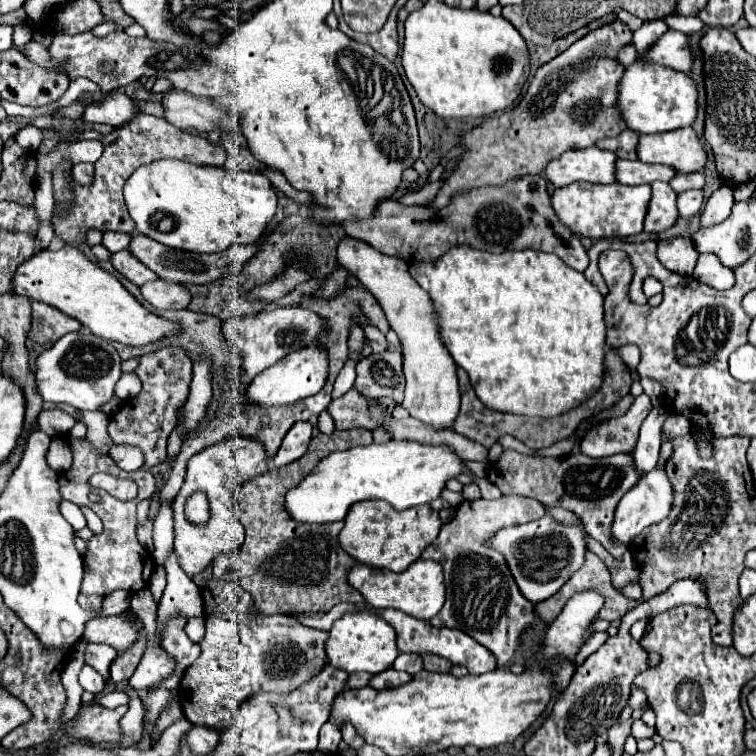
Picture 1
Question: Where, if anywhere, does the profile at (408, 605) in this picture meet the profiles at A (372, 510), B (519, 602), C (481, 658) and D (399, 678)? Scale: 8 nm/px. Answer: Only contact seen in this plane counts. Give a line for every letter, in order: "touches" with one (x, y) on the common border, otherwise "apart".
A: touches (387, 568)
B: touches (444, 582)
C: touches (400, 611)
D: apart

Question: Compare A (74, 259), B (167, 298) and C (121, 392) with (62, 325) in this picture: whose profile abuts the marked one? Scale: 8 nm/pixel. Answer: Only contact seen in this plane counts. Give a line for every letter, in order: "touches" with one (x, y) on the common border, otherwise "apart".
A: touches (62, 311)
B: apart
C: apart

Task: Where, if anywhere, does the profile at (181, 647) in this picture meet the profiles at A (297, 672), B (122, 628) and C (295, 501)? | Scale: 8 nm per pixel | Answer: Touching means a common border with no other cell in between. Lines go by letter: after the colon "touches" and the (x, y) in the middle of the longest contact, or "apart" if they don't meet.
A: touches (189, 665)
B: apart
C: apart

